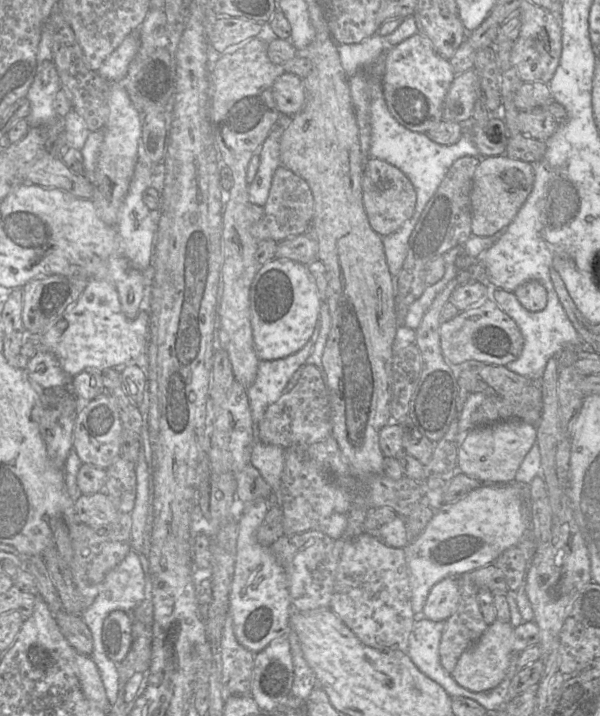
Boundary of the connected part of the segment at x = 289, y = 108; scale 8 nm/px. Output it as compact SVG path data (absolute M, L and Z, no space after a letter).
M292 73L281 74L273 84L272 95L280 114L294 116L305 104L303 79Z

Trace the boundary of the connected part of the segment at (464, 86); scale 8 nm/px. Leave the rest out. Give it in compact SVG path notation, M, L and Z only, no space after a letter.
M475 69L456 75L442 105L442 120L459 124L468 123L479 97L480 80Z

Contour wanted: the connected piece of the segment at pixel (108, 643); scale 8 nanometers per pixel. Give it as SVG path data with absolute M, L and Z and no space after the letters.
M122 610L112 611L102 626L102 643L108 658L119 664L132 644L132 616Z

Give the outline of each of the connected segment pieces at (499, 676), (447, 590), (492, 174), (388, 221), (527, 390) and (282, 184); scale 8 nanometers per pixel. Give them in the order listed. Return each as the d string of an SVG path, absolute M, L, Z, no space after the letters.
M495 620L481 637L459 657L450 673L461 687L475 693L491 690L504 679L512 658L514 627L510 622Z
M446 577L432 586L421 614L431 621L445 621L456 611L459 598L457 577Z
M506 155L480 159L473 175L470 193L472 234L487 237L505 229L528 198L533 185L534 171L529 162L512 159Z
M367 158L362 178L363 205L371 228L381 237L398 230L409 220L416 206L416 191L408 177L394 165L378 158Z
M483 364L479 376L496 394L518 403L518 417L531 425L539 422L542 408L540 382L511 372L505 366L491 364Z
M281 164L273 174L268 199L263 208L262 218L251 225L252 236L258 242L267 239L281 242L310 229L314 214L314 199L307 182Z

